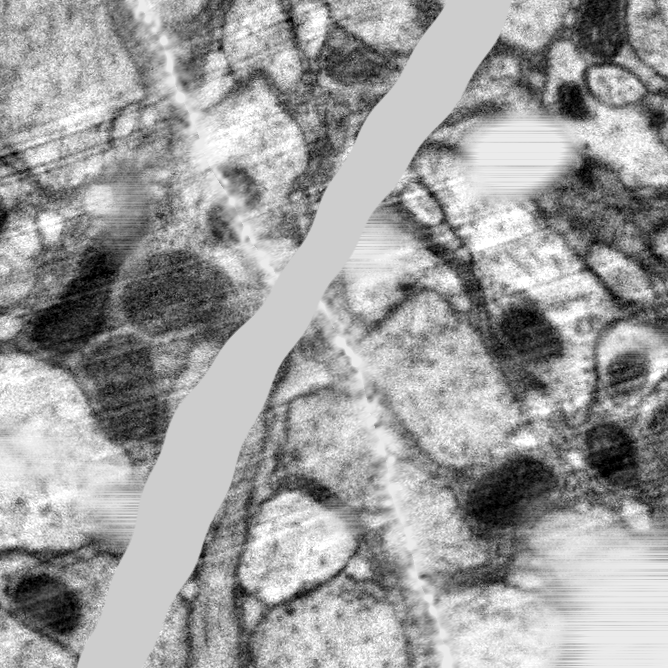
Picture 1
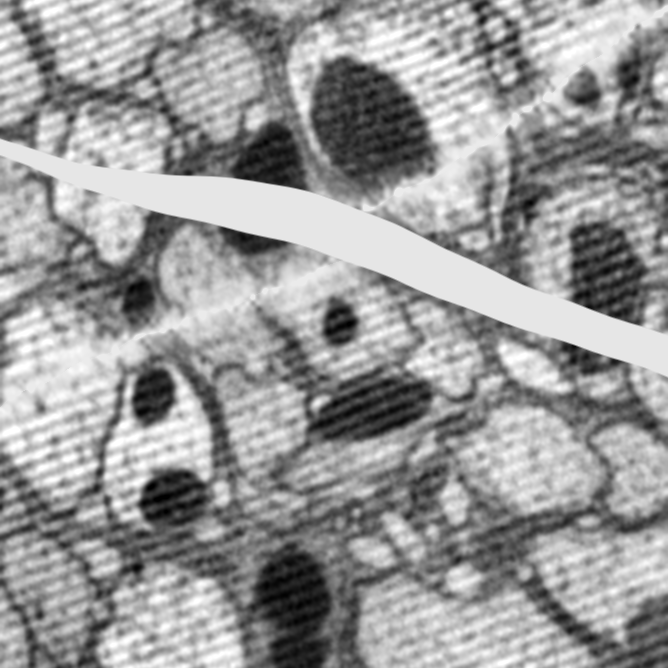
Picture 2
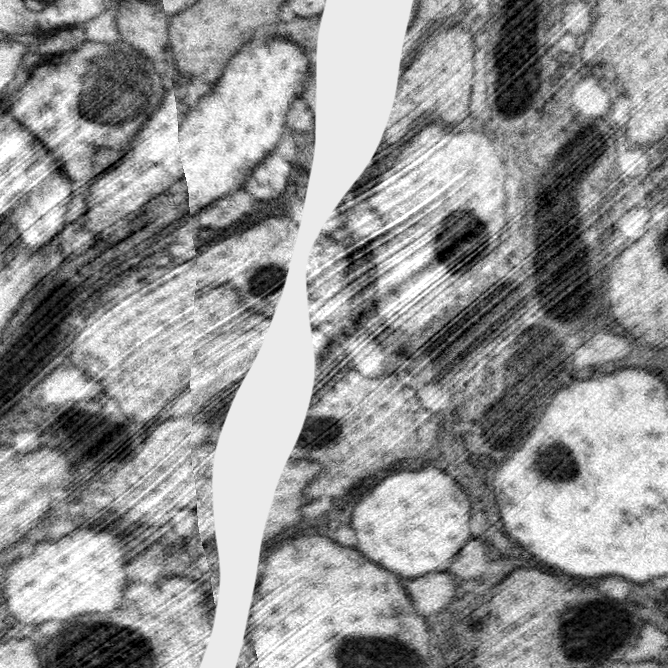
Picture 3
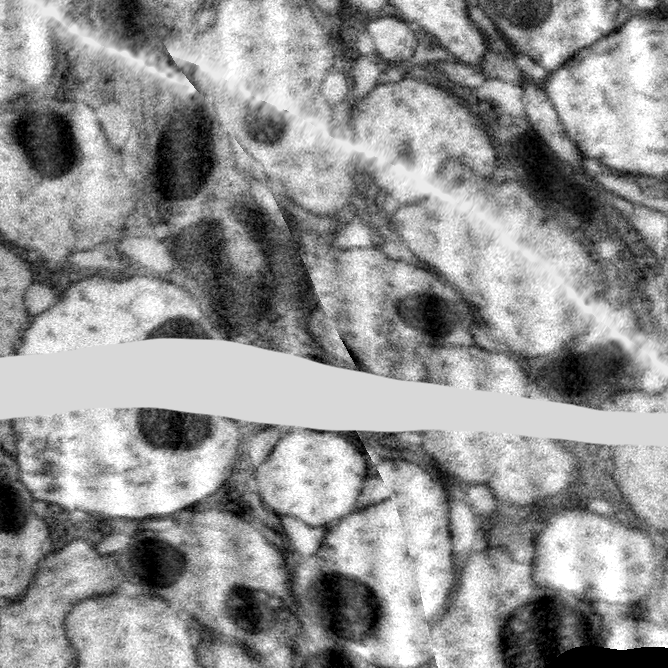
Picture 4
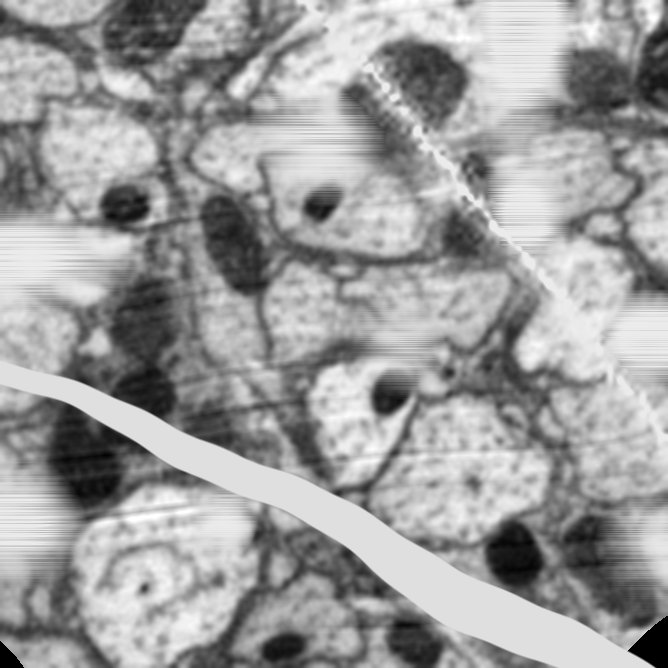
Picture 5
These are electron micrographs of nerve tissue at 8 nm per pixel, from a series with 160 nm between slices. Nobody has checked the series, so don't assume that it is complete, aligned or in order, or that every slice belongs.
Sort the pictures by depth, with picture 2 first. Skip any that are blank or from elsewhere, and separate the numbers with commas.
2, 5, 1, 3, 4

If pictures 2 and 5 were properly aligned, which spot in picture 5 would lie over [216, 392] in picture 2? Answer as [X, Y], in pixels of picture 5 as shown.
[343, 336]

